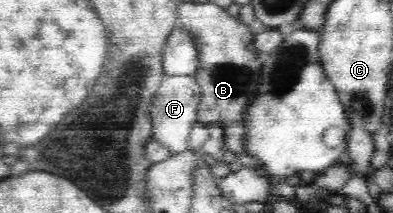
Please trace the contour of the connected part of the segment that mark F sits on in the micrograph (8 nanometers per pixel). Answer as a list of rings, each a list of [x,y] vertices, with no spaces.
[[[164,76],[158,94],[153,99],[153,138],[170,152],[170,156],[189,150],[189,132],[195,124],[197,107],[203,98],[200,82],[195,76]]]

